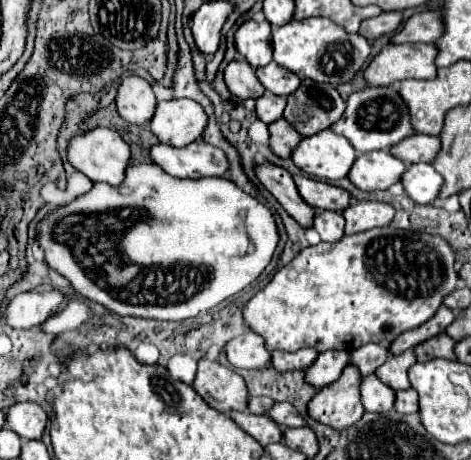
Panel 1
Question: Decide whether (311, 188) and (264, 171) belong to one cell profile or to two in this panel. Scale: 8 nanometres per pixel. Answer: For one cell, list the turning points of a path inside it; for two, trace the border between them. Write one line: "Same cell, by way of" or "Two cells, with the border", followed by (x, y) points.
Two cells, with the border (292, 174), (299, 195), (305, 200), (305, 203), (314, 207), (315, 211)

